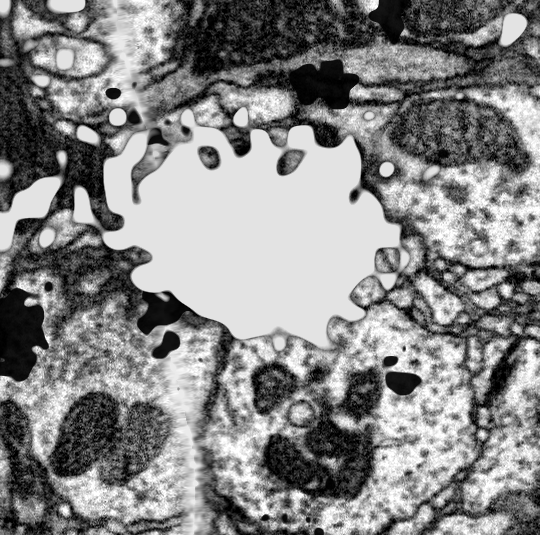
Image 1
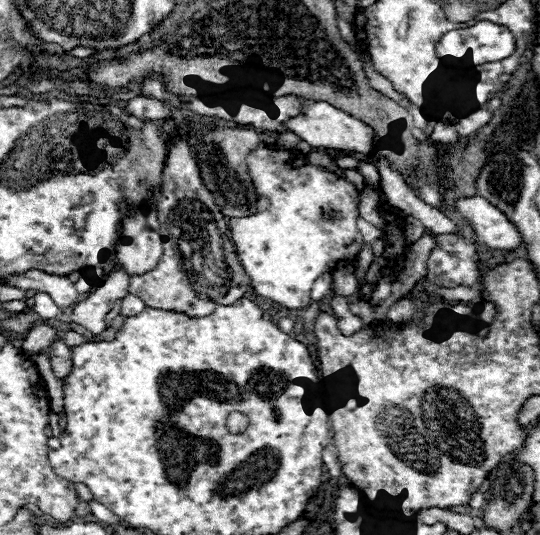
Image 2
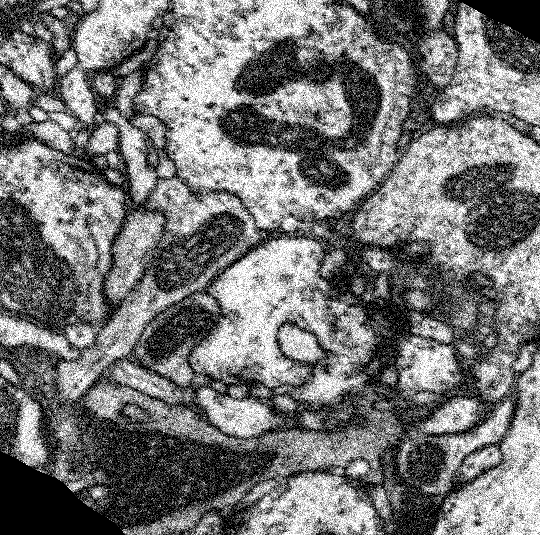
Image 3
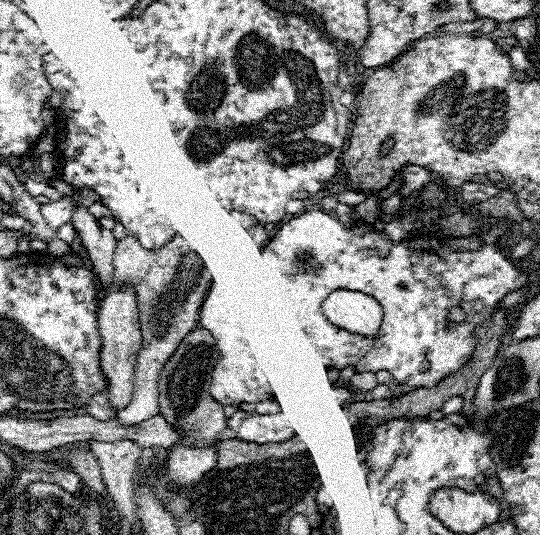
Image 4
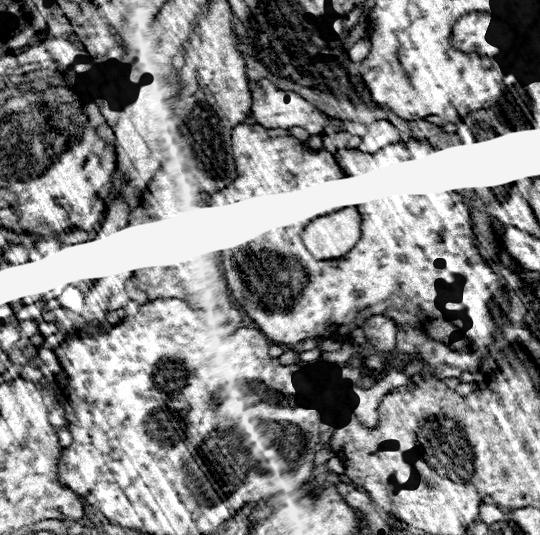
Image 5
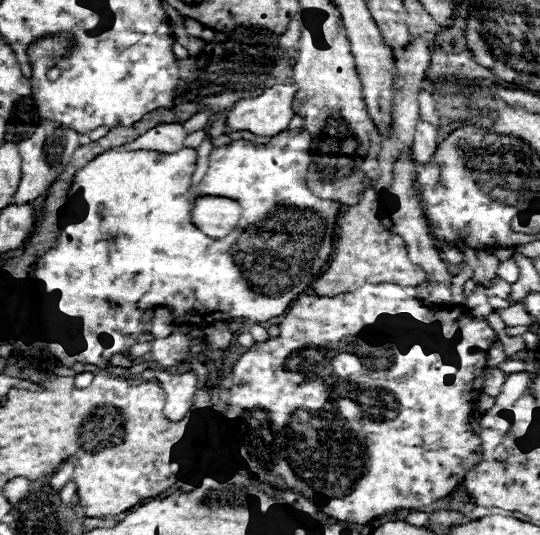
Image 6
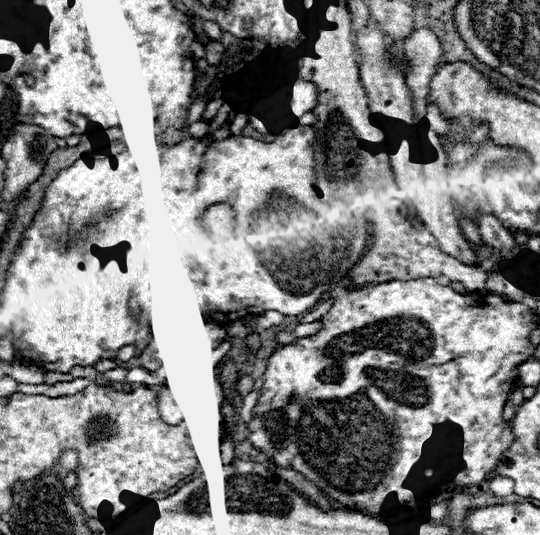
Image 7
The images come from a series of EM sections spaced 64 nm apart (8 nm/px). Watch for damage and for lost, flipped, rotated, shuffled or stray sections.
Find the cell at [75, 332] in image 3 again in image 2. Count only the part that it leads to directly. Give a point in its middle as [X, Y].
[144, 109]

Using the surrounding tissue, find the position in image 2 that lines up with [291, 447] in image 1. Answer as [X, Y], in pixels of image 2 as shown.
[247, 457]

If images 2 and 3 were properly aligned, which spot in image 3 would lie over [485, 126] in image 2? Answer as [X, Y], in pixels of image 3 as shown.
[388, 497]

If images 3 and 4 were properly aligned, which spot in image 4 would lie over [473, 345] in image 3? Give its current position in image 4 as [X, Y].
[513, 244]

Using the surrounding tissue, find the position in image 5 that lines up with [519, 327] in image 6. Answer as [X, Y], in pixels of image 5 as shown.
[22, 334]

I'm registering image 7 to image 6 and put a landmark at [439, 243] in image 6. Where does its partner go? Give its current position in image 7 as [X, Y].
[467, 236]

